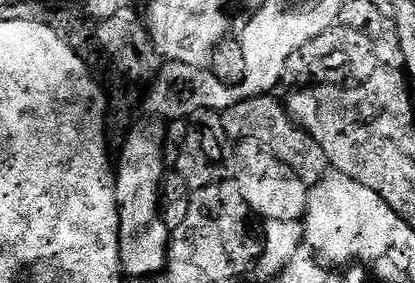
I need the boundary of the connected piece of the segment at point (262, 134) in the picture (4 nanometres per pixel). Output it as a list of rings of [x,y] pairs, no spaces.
[[[272,96],[254,97],[231,106],[222,114],[221,129],[228,140],[231,138],[235,139],[234,141],[242,141],[251,138],[259,142],[277,161],[283,162],[303,181],[318,180],[325,171],[324,153],[313,151],[308,134],[294,123],[282,104],[280,107]]]

